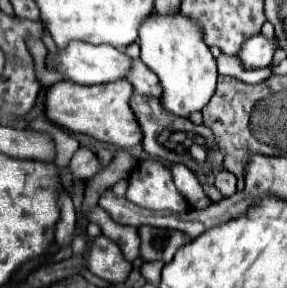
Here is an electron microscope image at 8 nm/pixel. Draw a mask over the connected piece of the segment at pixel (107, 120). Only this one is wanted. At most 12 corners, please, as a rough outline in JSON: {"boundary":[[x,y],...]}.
{"boundary":[[127,80],[57,82],[45,116],[99,142],[133,148],[141,130]]}

